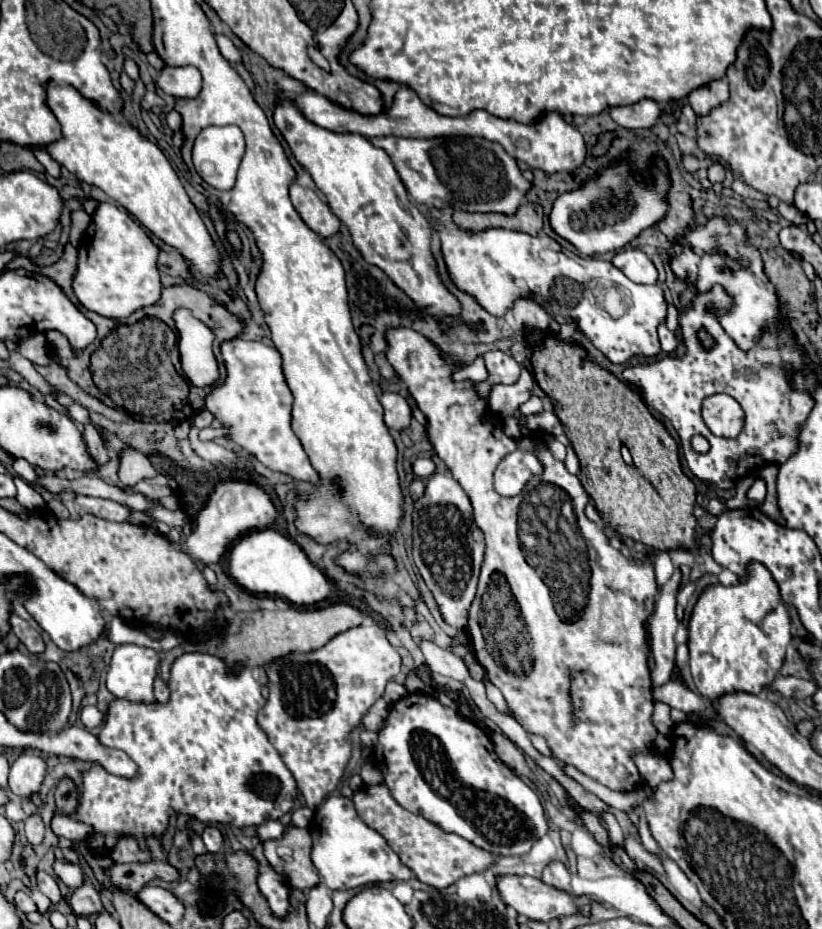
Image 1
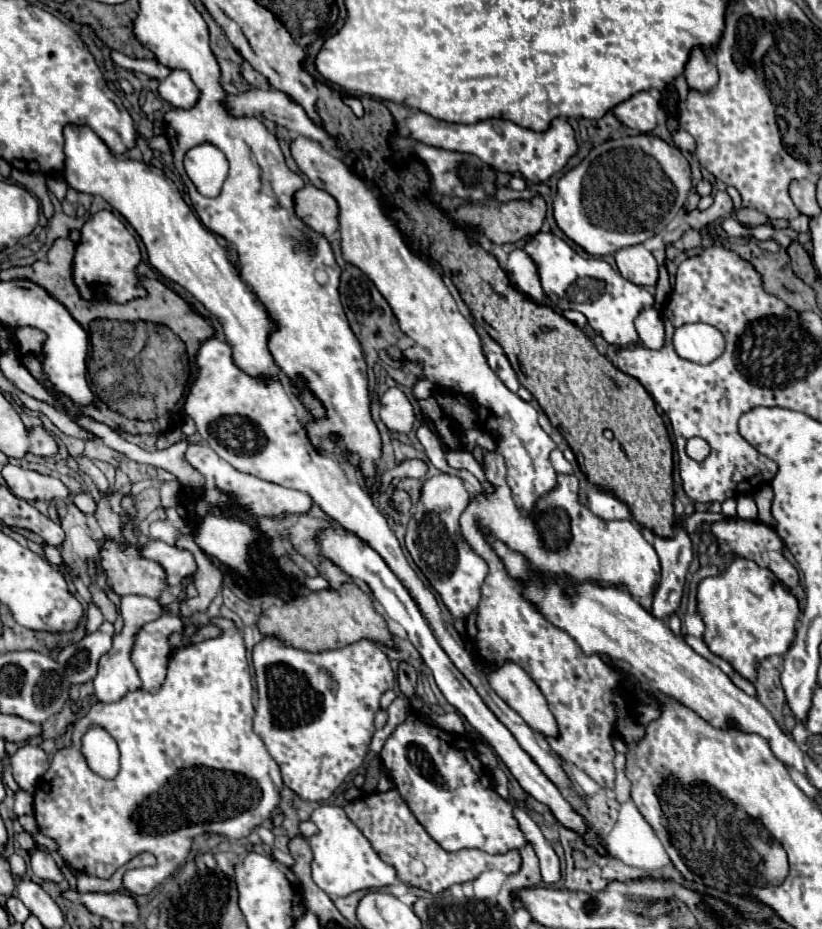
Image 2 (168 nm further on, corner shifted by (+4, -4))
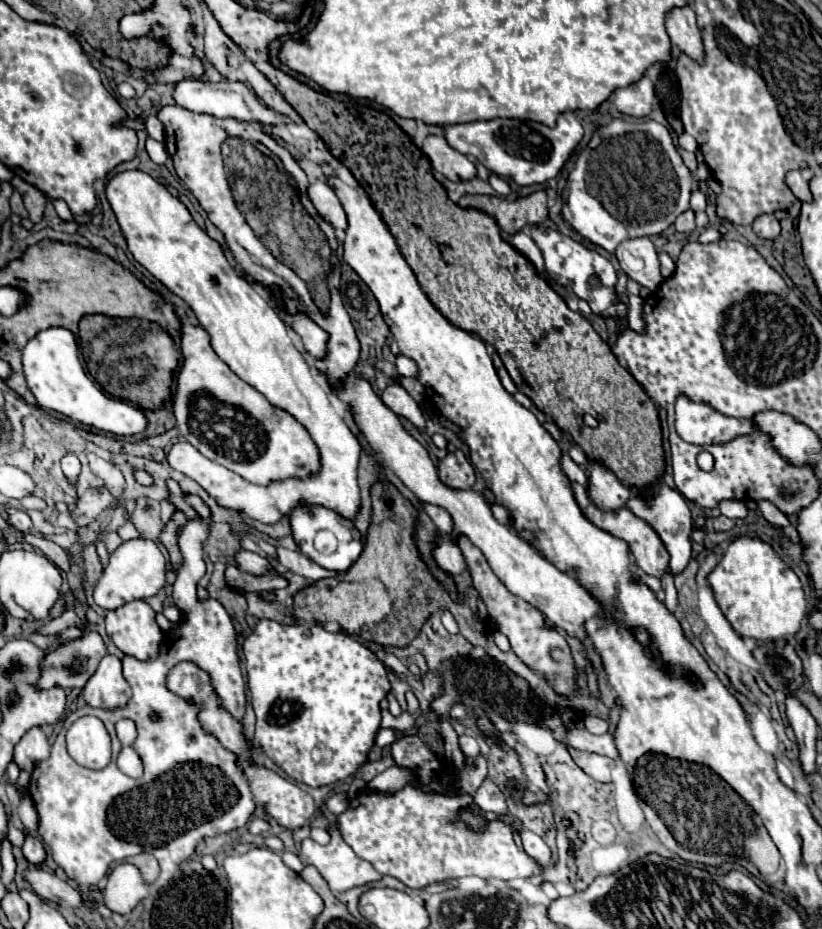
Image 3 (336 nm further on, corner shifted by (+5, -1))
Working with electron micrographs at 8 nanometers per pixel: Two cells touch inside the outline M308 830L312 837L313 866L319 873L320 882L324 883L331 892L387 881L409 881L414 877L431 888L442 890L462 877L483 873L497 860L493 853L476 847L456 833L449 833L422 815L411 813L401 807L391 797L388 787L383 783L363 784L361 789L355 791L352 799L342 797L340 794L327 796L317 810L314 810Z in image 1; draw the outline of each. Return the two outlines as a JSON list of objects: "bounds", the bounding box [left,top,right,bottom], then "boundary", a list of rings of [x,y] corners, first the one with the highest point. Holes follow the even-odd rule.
[{"bounds":[352,783,497,890],"boundary":[[[383,783],[363,784],[363,787],[353,794],[352,801],[359,818],[368,827],[383,835],[391,849],[399,856],[399,860],[413,871],[415,878],[431,888],[442,890],[462,877],[483,873],[497,860],[493,853],[476,847],[456,833],[449,833],[422,815],[401,807]]]},{"bounds":[308,794,413,892],"boundary":[[[333,794],[324,798],[314,810],[308,830],[312,837],[311,860],[320,882],[331,892],[387,881],[409,881],[413,871],[399,860],[387,840],[359,818],[352,799]]]}]

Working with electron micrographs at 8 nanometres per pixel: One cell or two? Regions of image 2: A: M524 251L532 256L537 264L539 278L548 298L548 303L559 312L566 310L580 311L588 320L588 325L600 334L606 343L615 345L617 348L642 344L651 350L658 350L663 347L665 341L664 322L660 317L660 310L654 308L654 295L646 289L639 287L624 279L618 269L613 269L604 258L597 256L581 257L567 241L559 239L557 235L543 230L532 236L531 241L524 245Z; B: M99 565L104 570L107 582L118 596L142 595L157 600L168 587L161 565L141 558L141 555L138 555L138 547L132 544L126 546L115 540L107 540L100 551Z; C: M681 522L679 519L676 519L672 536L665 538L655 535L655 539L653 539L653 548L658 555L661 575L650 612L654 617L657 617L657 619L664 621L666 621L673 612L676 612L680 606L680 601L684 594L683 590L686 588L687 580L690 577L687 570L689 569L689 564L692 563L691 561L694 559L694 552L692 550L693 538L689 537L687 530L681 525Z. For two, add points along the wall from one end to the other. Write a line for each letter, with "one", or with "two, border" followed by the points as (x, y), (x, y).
A: two, border (653, 307), (644, 307), (633, 319), (633, 326), (639, 342)
B: one
C: one

